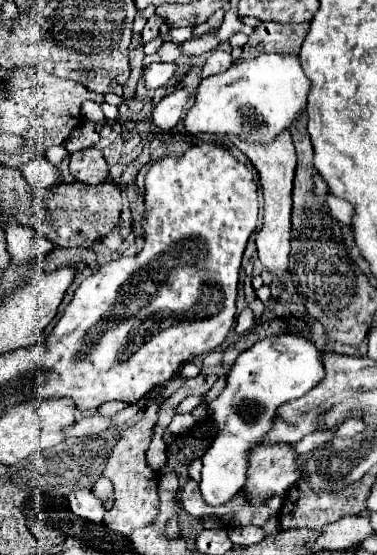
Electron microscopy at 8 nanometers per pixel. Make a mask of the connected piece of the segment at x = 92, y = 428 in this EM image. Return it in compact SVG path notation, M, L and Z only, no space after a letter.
M94 414L94 416L86 416L84 422L76 422L70 430L68 430L68 436L84 436L84 434L96 434L96 432L102 432L106 428L114 426L114 420L110 416L100 416L100 414Z

